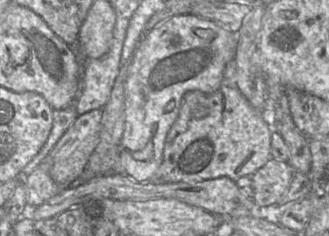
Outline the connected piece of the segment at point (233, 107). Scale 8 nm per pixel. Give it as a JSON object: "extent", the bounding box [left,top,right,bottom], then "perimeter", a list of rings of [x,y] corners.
{"extent":[141,58,272,183],"perimeter":[[[233,58],[225,67],[218,90],[213,93],[192,90],[184,95],[177,119],[166,136],[163,160],[151,180],[141,182],[194,183],[219,177],[235,181],[243,176],[251,176],[272,158],[271,135],[272,128],[265,121],[263,113],[249,103],[237,85],[237,67]]]}

